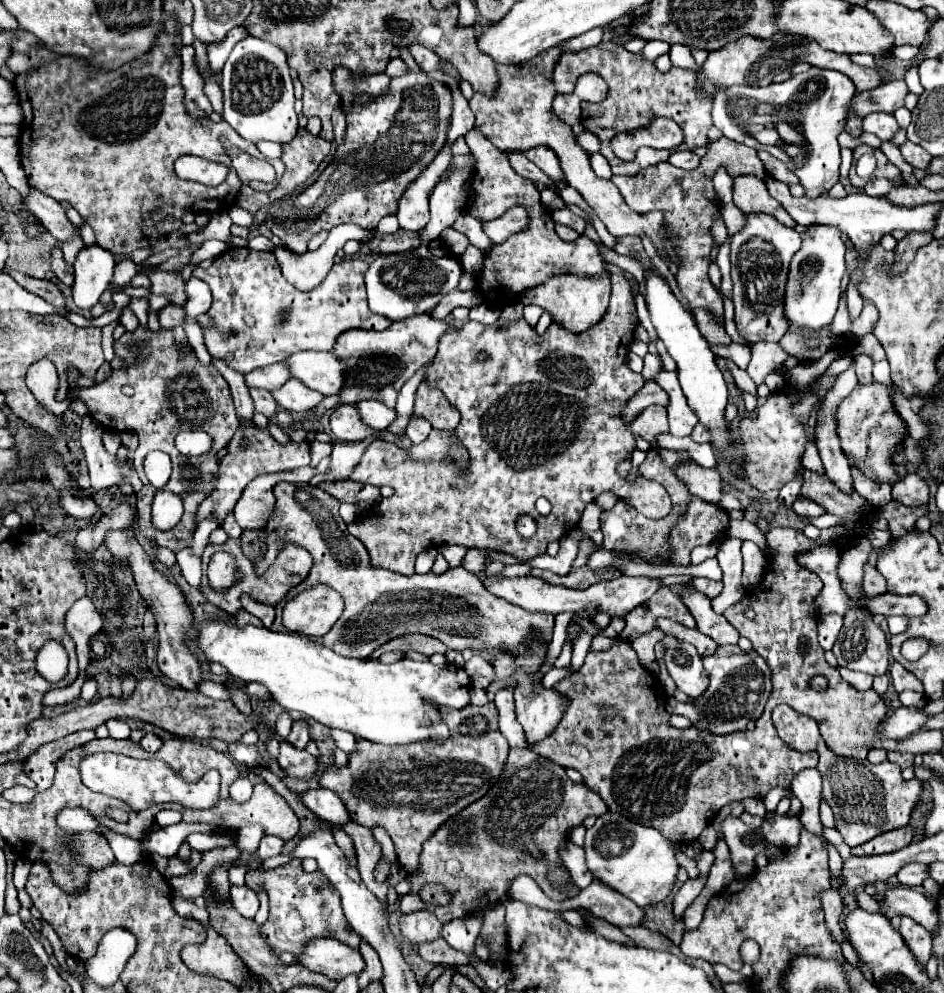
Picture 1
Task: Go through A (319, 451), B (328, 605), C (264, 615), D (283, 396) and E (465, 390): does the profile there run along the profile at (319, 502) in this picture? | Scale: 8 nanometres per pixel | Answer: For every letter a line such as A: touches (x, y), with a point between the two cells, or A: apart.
A: apart
B: touches (341, 598)
C: touches (274, 616)
D: apart
E: touches (369, 556)

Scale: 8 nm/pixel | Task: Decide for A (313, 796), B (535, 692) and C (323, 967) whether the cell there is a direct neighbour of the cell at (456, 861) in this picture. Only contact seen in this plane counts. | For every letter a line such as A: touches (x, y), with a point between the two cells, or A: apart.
A: apart
B: touches (517, 718)
C: apart

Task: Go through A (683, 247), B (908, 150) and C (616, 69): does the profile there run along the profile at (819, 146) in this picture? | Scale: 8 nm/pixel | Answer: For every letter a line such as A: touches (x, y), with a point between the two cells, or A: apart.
A: touches (738, 142)
B: apart
C: touches (710, 112)

